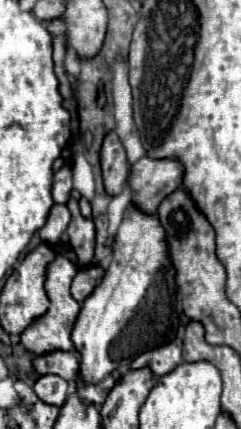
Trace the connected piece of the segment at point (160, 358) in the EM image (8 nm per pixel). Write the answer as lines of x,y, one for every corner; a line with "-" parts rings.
174,338
168,342
168,346
160,346
160,350
148,350
148,354
140,354
140,358
132,362
132,368
150,366
156,376
164,376
178,364
182,364
182,340

